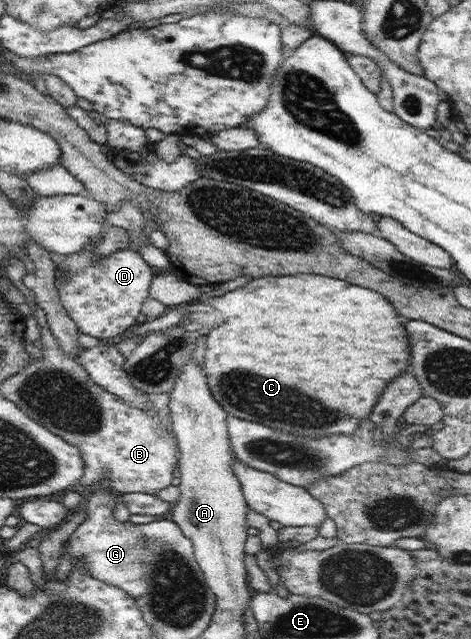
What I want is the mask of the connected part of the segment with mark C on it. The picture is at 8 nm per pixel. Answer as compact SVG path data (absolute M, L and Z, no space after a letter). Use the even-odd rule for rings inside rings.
M319 275L263 276L259 279L252 279L253 281L249 281L247 285L239 287L235 291L213 293L213 297L205 301L221 311L221 315L225 317L225 323L209 329L206 345L201 348L205 353L206 381L215 401L220 403L220 407L228 416L239 417L244 421L265 425L271 429L277 429L277 431L285 431L285 433L294 435L295 438L314 440L339 433L352 435L360 427L360 424L370 417L386 386L392 383L393 379L400 377L399 373L407 372L405 367L410 367L411 345L407 339L405 323L401 323L401 321L405 321L404 318L395 311L395 307L385 299L383 294L379 295L378 290L363 289L363 287L351 285L347 281L337 281L337 279L319 277Z

